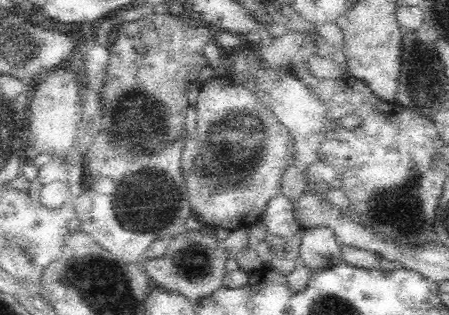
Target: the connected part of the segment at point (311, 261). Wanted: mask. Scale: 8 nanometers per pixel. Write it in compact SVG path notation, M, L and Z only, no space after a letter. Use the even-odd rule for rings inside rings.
M311 228L305 231L300 244L300 259L315 273L319 269L333 268L343 263L341 247L329 228Z

